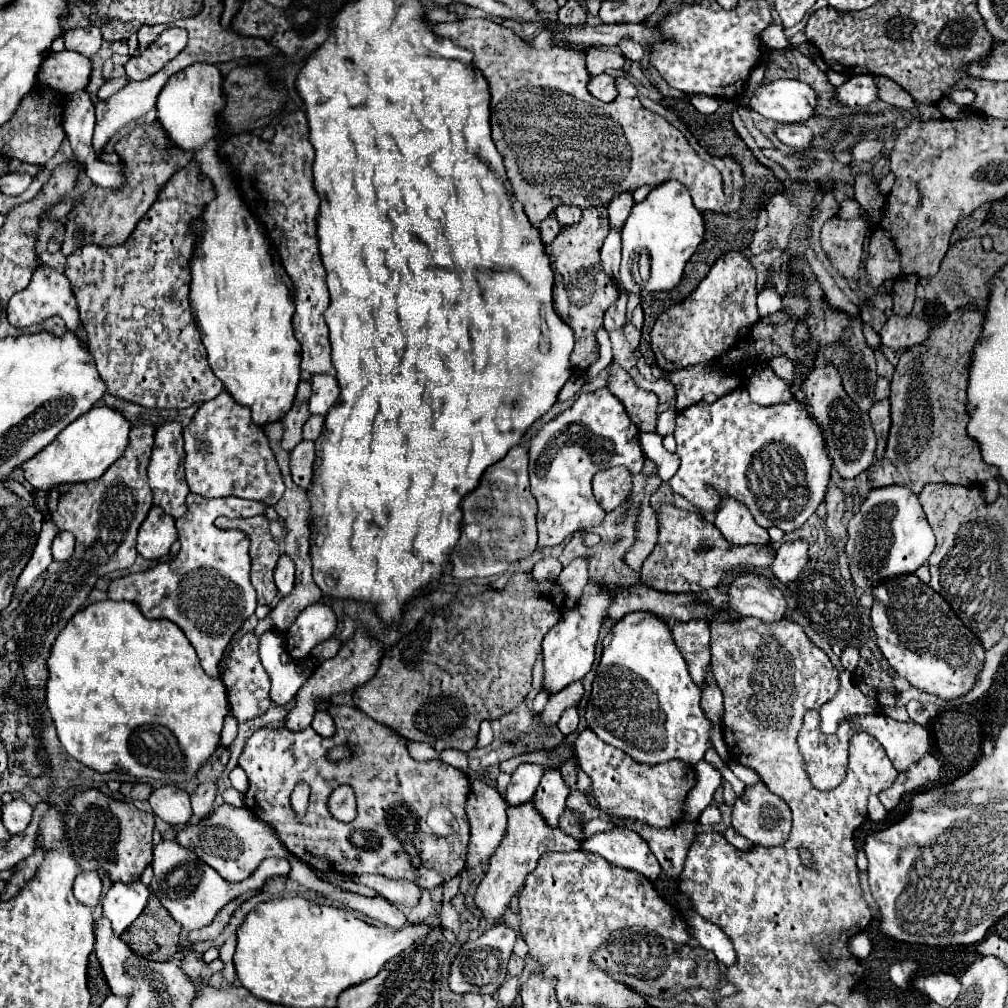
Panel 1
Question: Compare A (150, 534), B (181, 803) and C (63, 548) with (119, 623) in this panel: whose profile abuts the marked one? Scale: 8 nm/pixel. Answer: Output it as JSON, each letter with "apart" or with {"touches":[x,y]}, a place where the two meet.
{"A":"apart","B":{"touches":[172,784]},"C":"apart"}

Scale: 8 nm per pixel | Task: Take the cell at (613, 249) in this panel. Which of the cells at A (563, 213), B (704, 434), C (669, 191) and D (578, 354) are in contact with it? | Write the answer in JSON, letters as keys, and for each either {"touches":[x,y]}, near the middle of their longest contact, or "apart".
{"A":"apart","B":"apart","C":{"touches":[620,263]},"D":{"touches":[603,267]}}

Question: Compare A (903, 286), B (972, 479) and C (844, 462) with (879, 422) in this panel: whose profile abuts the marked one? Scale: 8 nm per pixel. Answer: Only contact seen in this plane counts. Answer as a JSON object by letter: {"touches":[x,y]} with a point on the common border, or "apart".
{"A":"apart","B":{"touches":[890,417]},"C":{"touches":[871,426]}}

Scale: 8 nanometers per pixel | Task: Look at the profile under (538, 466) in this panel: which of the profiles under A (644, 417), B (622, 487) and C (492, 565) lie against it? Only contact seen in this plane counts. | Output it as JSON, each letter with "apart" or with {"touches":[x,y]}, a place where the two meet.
{"A":{"touches":[625,409]},"B":{"touches":[601,471]},"C":{"touches":[534,497]}}

